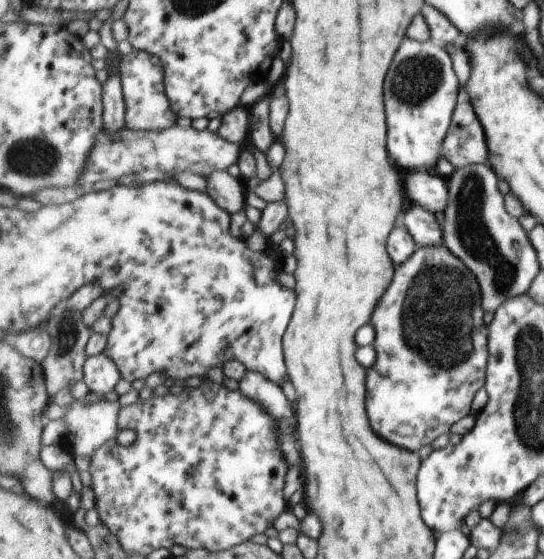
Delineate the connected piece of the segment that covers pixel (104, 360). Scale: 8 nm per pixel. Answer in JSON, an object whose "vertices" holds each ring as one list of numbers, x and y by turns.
{"vertices":[[107,353,91,355,84,366,84,382,89,391,105,396,115,390,122,374,118,364]]}

